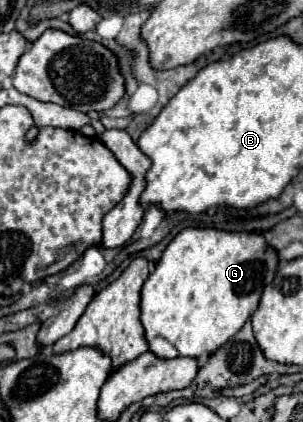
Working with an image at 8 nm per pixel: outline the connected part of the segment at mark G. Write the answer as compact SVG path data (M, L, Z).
M185 228L165 248L155 272L149 274L141 292L141 322L149 350L159 358L211 354L221 348L259 306L259 298L279 266L279 252L267 246L261 232L227 232L219 228Z

